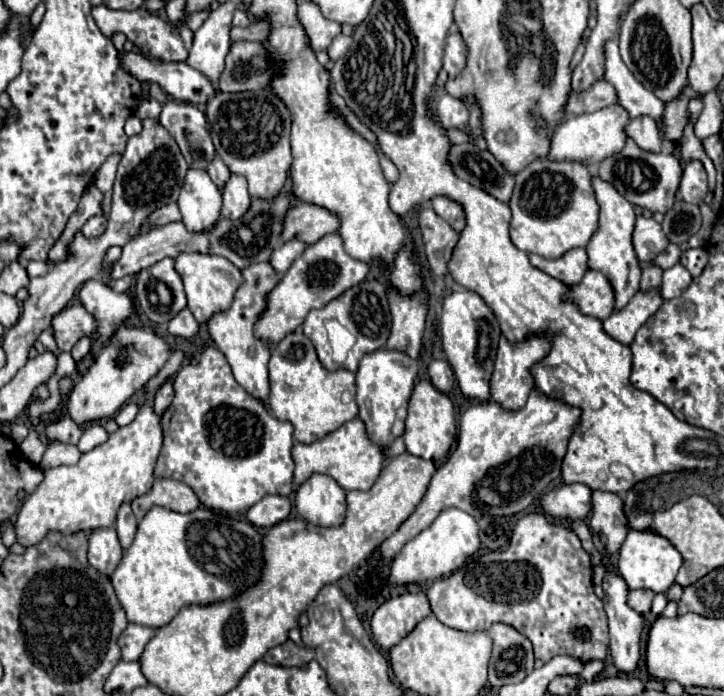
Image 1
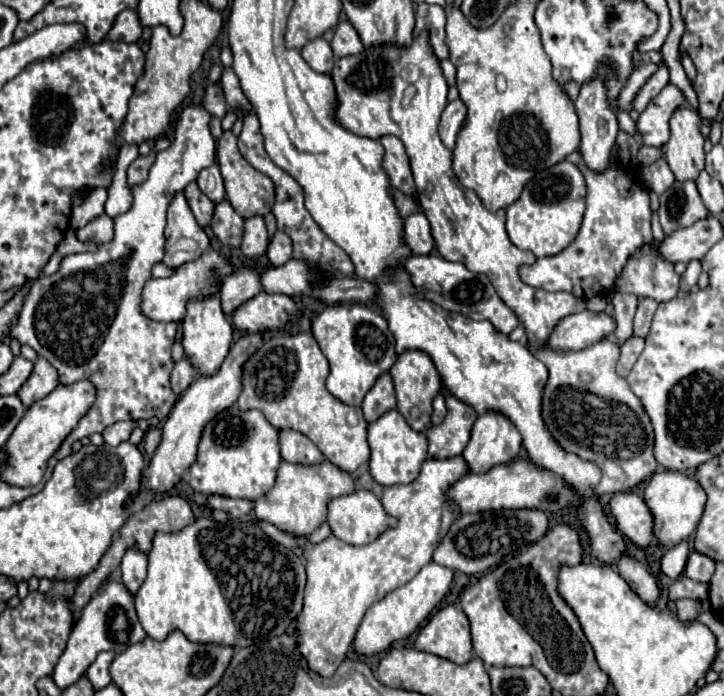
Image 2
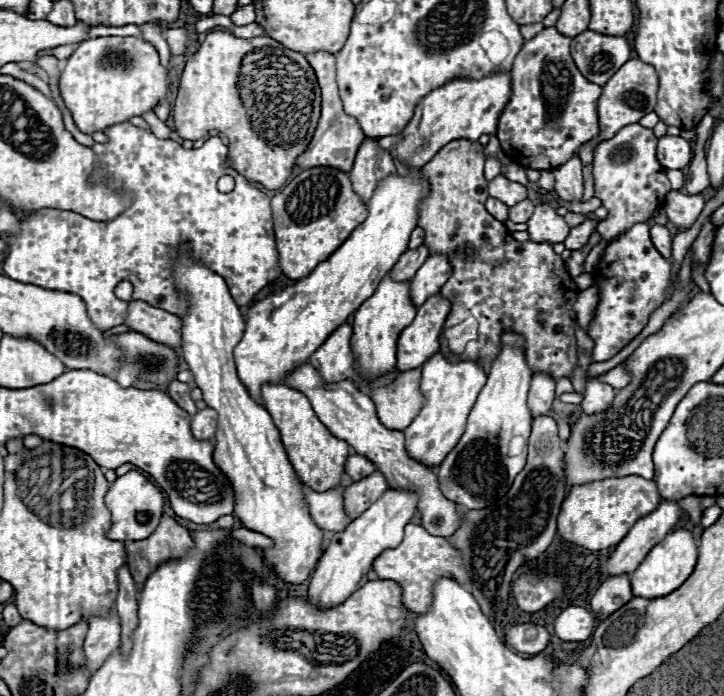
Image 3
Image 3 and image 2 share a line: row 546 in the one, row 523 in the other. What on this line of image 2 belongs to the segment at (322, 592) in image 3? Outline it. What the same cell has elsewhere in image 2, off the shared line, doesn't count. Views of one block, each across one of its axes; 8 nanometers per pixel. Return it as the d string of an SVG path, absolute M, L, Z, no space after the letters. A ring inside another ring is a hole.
M360 488L328 502L328 524L336 538L362 546L376 540L376 536L380 536L384 528L396 524L396 520L384 512L374 492Z

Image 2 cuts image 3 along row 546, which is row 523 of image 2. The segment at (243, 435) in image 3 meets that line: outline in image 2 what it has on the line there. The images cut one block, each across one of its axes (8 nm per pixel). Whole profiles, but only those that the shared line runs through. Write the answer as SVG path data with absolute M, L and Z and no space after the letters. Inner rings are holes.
M328 460L308 466L282 462L278 468L278 478L274 488L266 496L260 496L254 502L254 516L258 520L274 524L282 532L294 536L310 536L326 520L328 502L338 496L352 494L354 490L356 490L356 480L352 472L344 472Z

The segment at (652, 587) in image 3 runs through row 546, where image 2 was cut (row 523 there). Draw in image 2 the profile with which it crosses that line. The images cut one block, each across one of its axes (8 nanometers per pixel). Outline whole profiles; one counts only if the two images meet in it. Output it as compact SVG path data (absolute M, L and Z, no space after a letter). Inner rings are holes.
M668 470L652 476L644 490L644 502L654 516L654 538L662 546L674 548L676 544L686 542L696 530L696 524L704 512L706 492L700 488L700 484L696 484L696 480L692 480L692 476Z

